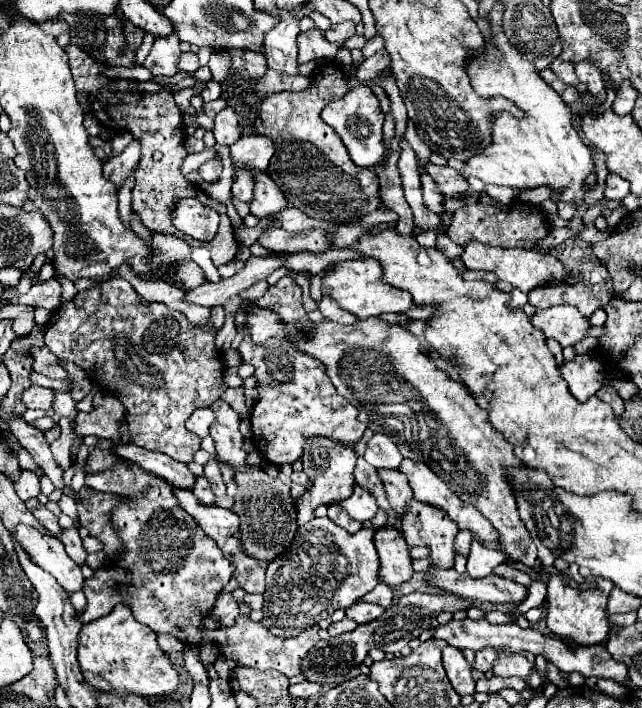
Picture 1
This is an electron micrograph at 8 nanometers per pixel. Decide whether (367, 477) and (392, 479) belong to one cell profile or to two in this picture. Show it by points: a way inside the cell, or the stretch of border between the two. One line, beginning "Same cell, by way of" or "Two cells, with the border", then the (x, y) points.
Two cells, with the border (377, 469), (380, 480), (386, 489), (391, 507), (397, 511), (400, 518)

